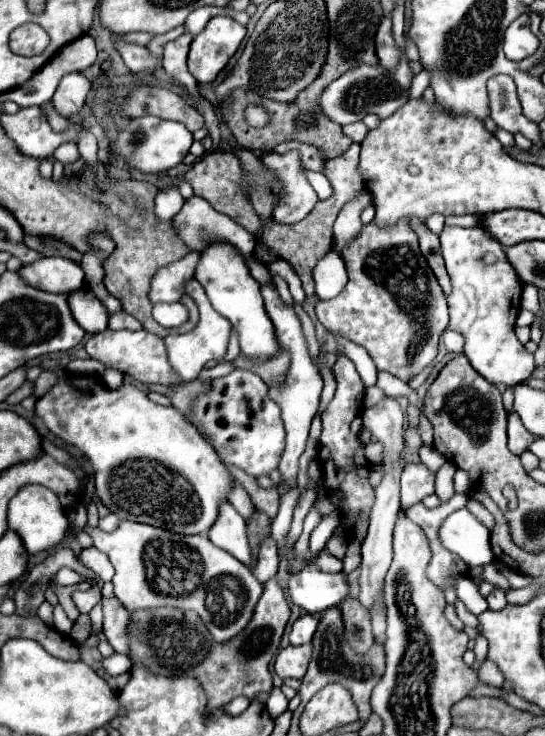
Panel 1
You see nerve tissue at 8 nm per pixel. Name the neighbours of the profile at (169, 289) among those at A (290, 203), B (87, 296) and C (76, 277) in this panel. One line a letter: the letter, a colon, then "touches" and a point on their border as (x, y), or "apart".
A: apart
B: apart
C: apart

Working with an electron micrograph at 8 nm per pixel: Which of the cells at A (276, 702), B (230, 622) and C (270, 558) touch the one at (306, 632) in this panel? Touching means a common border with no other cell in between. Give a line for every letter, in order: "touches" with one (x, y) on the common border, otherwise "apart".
A: apart
B: apart
C: apart

